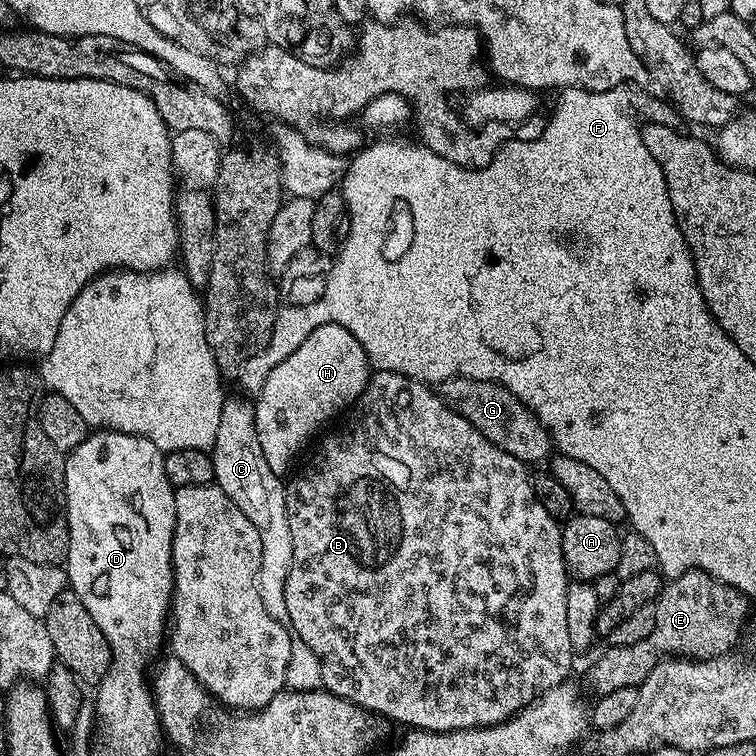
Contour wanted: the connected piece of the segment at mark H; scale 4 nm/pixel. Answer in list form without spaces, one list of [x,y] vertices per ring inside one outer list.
[[[323,324],[286,358],[286,362],[278,362],[274,370],[270,370],[270,378],[266,378],[266,386],[255,397],[256,425],[258,426],[258,446],[262,446],[262,454],[266,454],[266,466],[277,474],[284,471],[296,460],[296,455],[308,444],[308,439],[323,426],[327,420],[332,420],[340,411],[351,409],[358,397],[364,393],[368,385],[370,365],[366,358],[366,350],[362,350],[362,342],[346,330],[346,326]]]

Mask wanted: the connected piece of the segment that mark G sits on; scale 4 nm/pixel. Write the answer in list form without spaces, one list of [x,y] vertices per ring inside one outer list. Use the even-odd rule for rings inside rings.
[[[455,376],[444,381],[442,399],[446,406],[450,406],[450,410],[454,410],[454,414],[462,414],[462,418],[466,418],[466,422],[470,422],[470,426],[482,434],[482,438],[494,442],[498,450],[506,450],[506,454],[524,461],[525,465],[533,466],[539,460],[547,461],[553,455],[552,435],[544,423],[517,396],[510,394],[506,386],[489,380]]]

